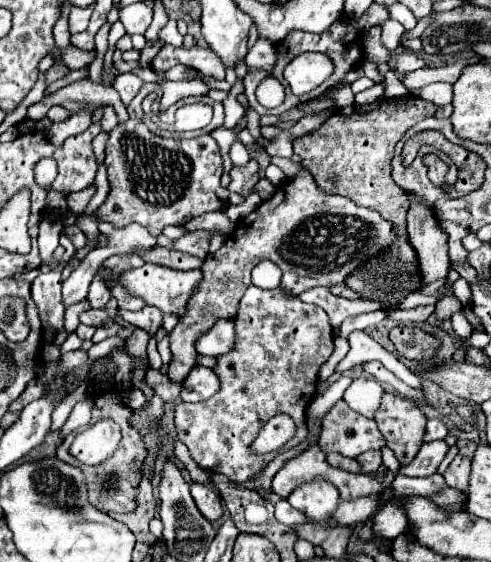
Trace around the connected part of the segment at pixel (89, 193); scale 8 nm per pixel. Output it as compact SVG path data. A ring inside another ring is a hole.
M90 184L90 188L84 188L82 192L74 192L72 196L68 196L68 208L70 208L70 212L76 214L76 216L80 216L94 194L96 194L96 186Z

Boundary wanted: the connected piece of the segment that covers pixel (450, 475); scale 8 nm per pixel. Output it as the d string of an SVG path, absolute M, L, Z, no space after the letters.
M458 454L452 460L452 464L448 466L448 470L444 472L444 478L446 478L446 484L450 488L456 488L456 490L466 492L468 480L470 480L470 460L466 456L460 456Z

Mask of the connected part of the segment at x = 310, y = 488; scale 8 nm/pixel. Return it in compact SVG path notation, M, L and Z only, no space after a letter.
M326 480L302 484L288 496L288 502L292 504L292 508L304 512L310 524L338 526L334 518L334 512L340 504L338 488Z

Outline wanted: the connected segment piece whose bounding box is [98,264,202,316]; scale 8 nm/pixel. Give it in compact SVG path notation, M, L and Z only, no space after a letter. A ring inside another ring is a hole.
M144 264L142 268L134 268L130 272L120 272L116 276L110 274L108 278L106 278L106 268L100 266L98 274L102 276L102 280L106 284L114 282L114 286L126 288L128 294L146 300L146 304L160 308L164 314L176 314L176 316L184 314L184 306L186 306L188 298L192 296L198 280L202 278L200 270L184 270L182 272L182 270L170 270L170 268L164 268L164 266L156 266L156 264Z

